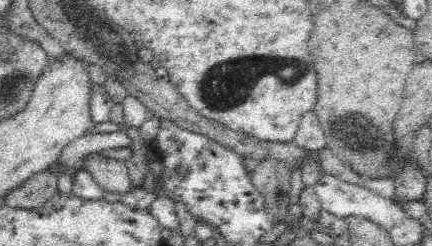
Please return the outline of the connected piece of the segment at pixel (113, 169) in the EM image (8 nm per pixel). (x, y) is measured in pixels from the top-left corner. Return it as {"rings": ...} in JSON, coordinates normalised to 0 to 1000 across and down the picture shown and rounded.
{"rings":[[[236,614],[206,622],[190,650],[190,683],[206,695],[234,768],[266,785],[294,785],[303,728],[289,659],[248,638]]]}

